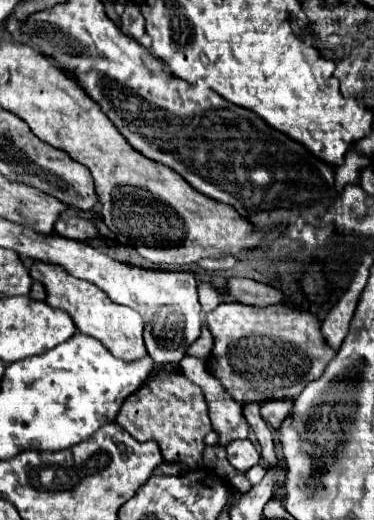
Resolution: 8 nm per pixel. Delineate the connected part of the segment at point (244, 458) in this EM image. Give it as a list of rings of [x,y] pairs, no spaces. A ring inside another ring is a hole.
[[[248,439],[232,441],[226,447],[226,455],[228,455],[230,465],[236,471],[240,471],[240,473],[246,473],[250,467],[254,467],[254,465],[260,463],[260,453],[256,451],[256,447],[252,445],[252,441],[248,441]]]

